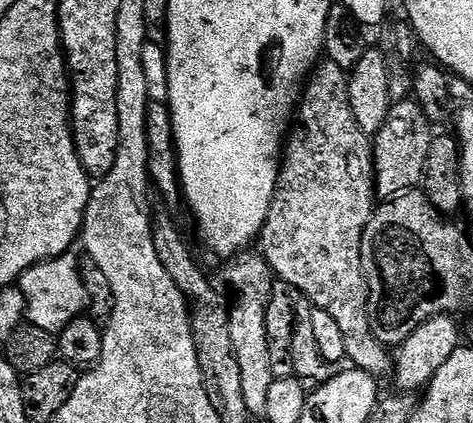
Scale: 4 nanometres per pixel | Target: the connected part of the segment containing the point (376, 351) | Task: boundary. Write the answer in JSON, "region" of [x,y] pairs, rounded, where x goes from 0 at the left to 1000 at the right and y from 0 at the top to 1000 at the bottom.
{"region":[[[685,142],[649,187],[622,270],[622,296],[596,355],[579,473],[562,530],[550,544],[545,591],[590,664],[619,676],[628,697],[643,702],[645,695],[666,730],[698,738],[732,804],[734,853],[782,891],[810,898],[818,884],[822,891],[831,882],[833,837],[797,804],[786,783],[778,745],[778,664],[770,660],[761,593],[774,530],[799,485],[795,392],[786,385],[786,326],[757,303],[748,255],[740,255],[738,182],[738,168]]]}

